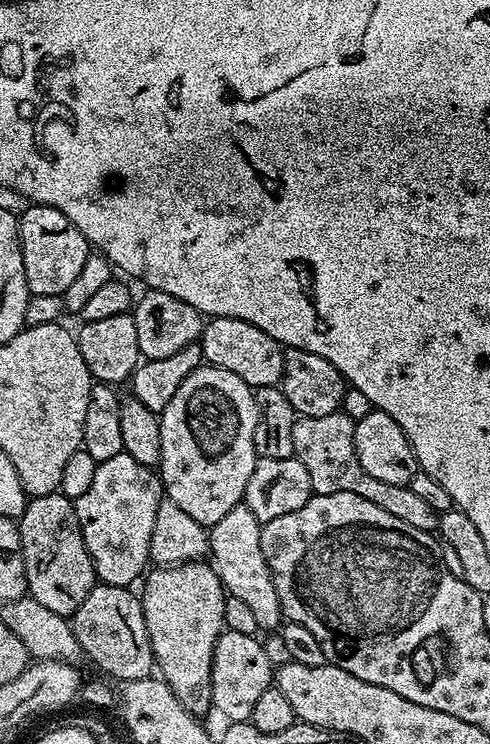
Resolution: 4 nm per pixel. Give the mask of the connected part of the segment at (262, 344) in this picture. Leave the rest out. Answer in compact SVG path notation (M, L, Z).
M213 316L205 323L198 343L204 355L205 365L230 370L230 374L238 374L238 378L242 378L242 382L246 382L253 390L279 385L284 348L277 340L270 338L266 330L258 330L258 326L242 318Z

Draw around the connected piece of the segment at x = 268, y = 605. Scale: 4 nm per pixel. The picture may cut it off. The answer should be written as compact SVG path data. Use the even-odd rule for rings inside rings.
M238 503L234 510L228 511L208 528L208 550L210 563L224 583L225 593L239 598L253 612L260 629L272 634L281 627L285 615L278 602L278 590L274 590L270 566L266 566L266 554L262 554L261 527L260 520L254 518L254 510Z

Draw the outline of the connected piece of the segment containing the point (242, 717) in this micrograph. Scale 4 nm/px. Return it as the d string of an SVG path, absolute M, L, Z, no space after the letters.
M223 631L216 639L212 659L212 708L220 711L228 722L248 722L254 705L266 689L273 687L274 665L266 658L263 643L256 636Z

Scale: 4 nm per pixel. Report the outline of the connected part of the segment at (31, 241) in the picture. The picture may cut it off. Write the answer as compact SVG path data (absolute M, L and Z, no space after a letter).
M29 203L27 207L24 213L19 213L18 219L22 266L26 270L29 293L32 296L54 294L63 297L64 291L72 285L74 278L78 278L82 265L90 255L89 242L82 230L78 230L78 226L74 226L74 222L62 214L62 210L45 204Z

